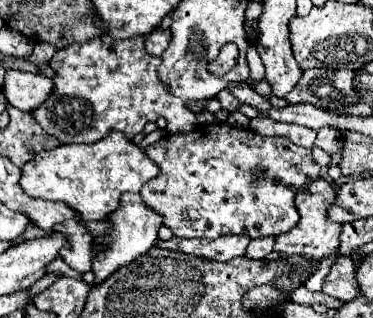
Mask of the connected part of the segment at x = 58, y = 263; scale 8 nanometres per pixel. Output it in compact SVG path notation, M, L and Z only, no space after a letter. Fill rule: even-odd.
M61 257L56 258L51 264L49 264L49 266L47 266L47 272L55 272L55 270L61 272L61 274L65 274L65 276L75 276L75 278L81 276L77 270L71 270Z

